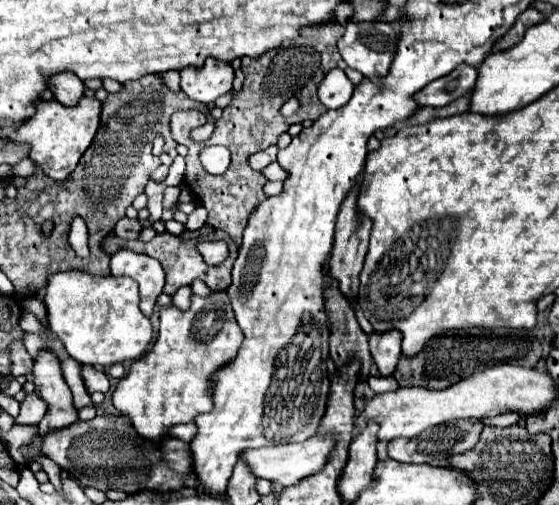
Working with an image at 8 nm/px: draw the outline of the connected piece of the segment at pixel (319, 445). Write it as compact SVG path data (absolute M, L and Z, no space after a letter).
M315 434L301 444L279 444L279 446L269 446L269 448L245 450L241 456L257 478L267 478L271 482L279 482L281 486L295 486L303 478L321 472L327 464L329 454L335 450L335 446L337 446L337 440L333 440L331 434Z

